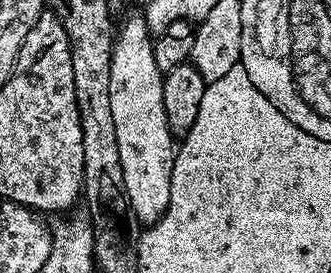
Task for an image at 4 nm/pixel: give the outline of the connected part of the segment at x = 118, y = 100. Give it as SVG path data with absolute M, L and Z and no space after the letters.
M144 16L129 17L115 33L111 55L111 119L115 119L115 135L125 145L123 182L129 189L130 205L146 226L153 225L167 211L171 199L171 171L175 156L175 138L168 129L163 111L163 74L155 67L153 37Z

